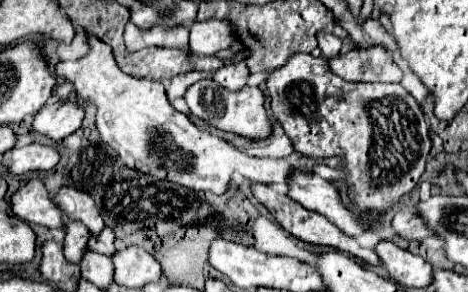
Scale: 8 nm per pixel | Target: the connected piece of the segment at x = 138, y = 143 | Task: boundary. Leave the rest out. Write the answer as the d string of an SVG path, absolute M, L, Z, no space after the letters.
M86 33L86 43L88 43L88 53L84 57L80 57L78 61L60 61L56 65L56 75L62 77L62 79L68 79L74 85L74 93L76 93L78 103L94 103L98 107L96 129L100 133L102 143L106 143L106 135L110 135L112 143L118 137L118 157L130 169L152 175L156 179L168 179L176 185L184 185L184 187L194 189L194 191L224 193L228 189L228 181L230 181L232 173L240 173L254 183L286 183L292 169L310 171L312 165L316 165L316 163L326 163L328 167L338 167L340 165L338 159L308 159L308 157L298 157L296 153L290 155L288 159L248 157L248 155L240 153L238 149L230 147L224 139L220 139L220 137L216 137L208 131L200 131L188 119L188 115L178 113L168 103L168 97L166 97L166 91L164 91L162 83L152 81L152 79L138 79L138 77L132 77L132 75L126 75L124 71L120 71L116 67L114 57L112 57L112 49L106 43L98 41L94 35L88 35L88 33Z

